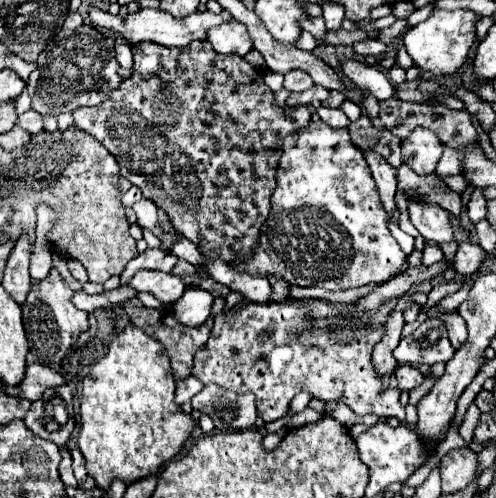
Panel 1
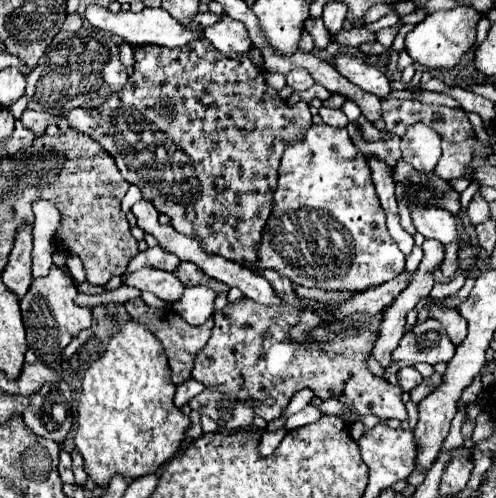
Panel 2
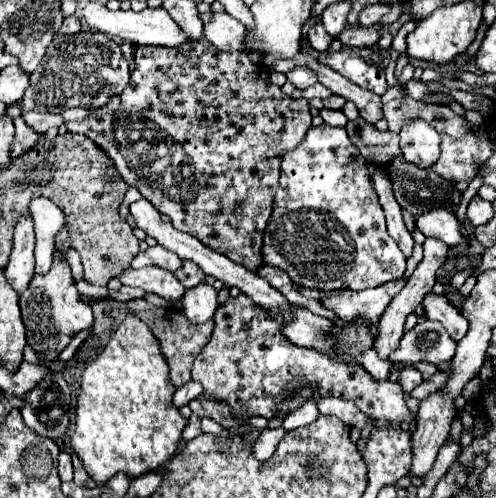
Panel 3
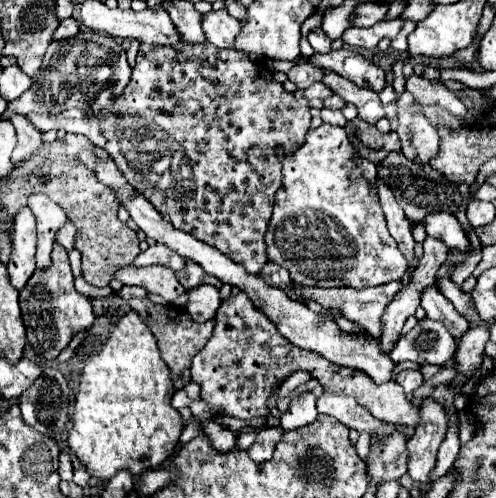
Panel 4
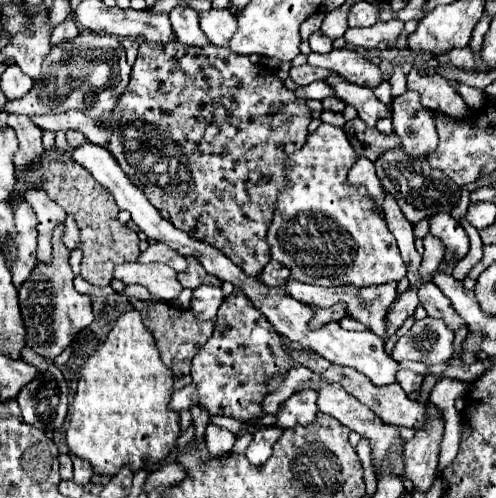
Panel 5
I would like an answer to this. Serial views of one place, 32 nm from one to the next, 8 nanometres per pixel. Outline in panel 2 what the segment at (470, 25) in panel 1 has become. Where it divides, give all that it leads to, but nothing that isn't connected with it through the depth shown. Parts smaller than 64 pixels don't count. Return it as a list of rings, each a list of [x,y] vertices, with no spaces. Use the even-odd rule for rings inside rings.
[[[460,6],[454,10],[436,10],[424,22],[416,24],[412,32],[406,34],[406,50],[410,58],[430,70],[452,70],[460,64],[462,56],[472,48],[476,40],[476,24],[480,14],[470,6]]]

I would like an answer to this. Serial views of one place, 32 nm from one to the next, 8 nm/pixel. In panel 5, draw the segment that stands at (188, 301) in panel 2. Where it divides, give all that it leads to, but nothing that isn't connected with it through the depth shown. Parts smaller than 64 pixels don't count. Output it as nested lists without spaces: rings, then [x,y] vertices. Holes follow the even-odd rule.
[[[198,286],[192,290],[192,300],[190,300],[190,310],[198,320],[212,320],[222,304],[224,296],[218,286]]]

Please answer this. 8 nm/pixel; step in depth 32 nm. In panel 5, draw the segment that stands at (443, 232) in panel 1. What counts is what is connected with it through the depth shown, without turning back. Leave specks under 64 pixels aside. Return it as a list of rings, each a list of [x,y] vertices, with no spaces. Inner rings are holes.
[[[448,212],[434,214],[428,220],[430,220],[430,230],[428,232],[444,242],[446,252],[456,254],[456,256],[466,256],[468,254],[468,248],[470,248],[468,234]]]

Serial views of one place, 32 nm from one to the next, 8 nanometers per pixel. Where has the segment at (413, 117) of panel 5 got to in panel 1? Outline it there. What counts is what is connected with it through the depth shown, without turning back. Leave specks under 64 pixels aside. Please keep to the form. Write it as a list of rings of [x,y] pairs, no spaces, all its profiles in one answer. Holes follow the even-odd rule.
[[[416,128],[402,142],[402,162],[408,164],[418,176],[434,174],[442,156],[442,144],[438,136],[426,128]]]

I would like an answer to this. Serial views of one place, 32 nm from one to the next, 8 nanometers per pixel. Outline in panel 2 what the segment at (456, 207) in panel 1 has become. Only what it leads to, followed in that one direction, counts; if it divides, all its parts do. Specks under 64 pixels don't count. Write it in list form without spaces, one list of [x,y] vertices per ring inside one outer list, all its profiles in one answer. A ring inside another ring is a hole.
[[[402,160],[394,166],[394,180],[396,198],[404,200],[406,206],[438,206],[452,214],[460,212],[460,194],[434,172],[418,172]]]

